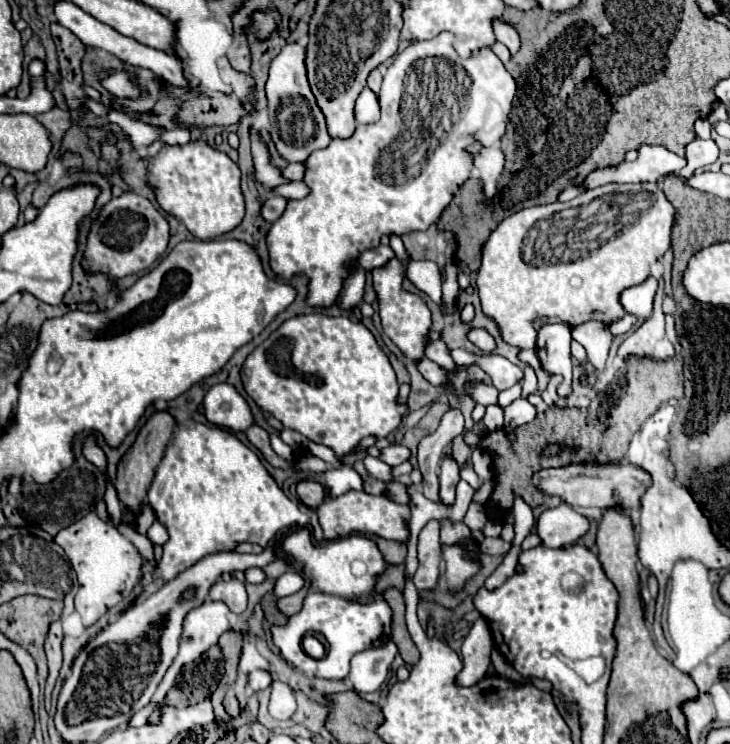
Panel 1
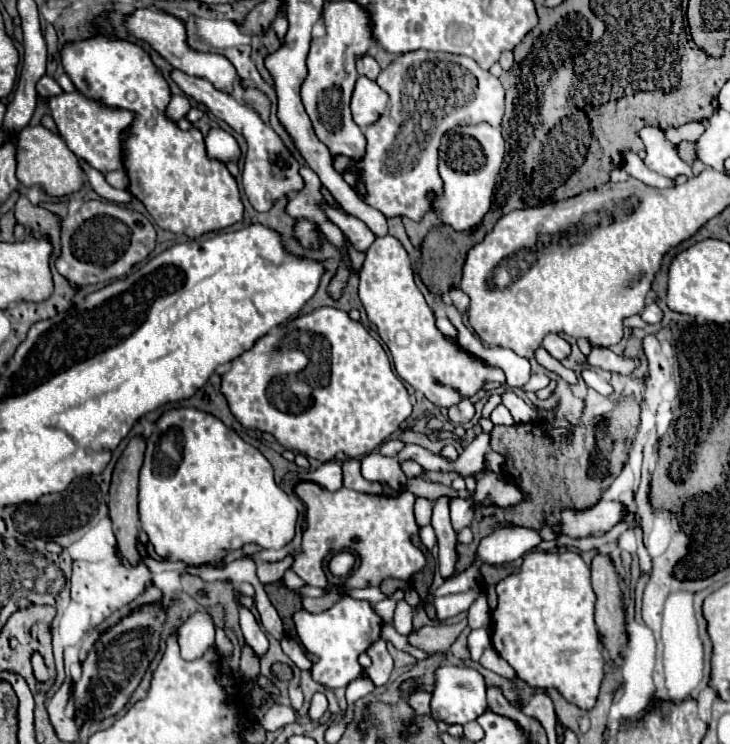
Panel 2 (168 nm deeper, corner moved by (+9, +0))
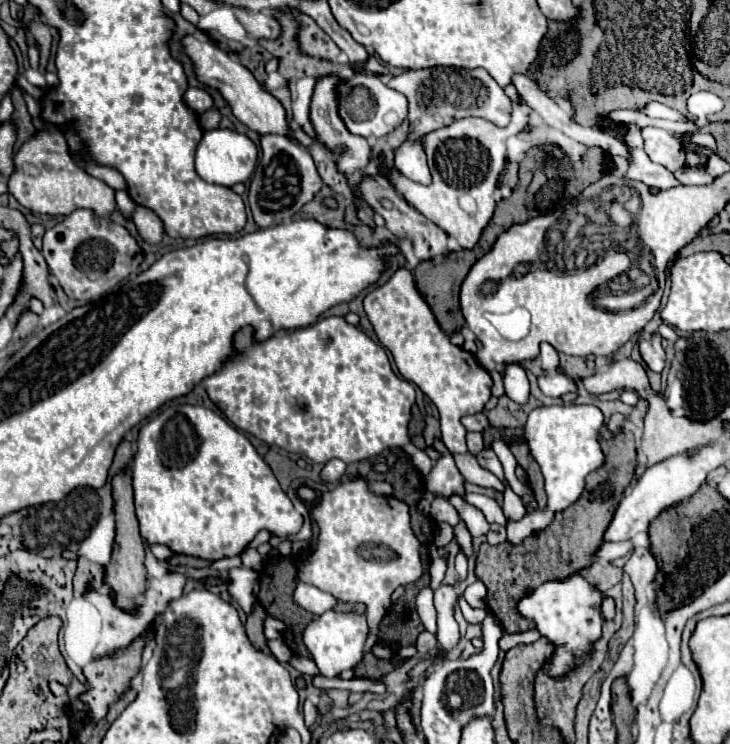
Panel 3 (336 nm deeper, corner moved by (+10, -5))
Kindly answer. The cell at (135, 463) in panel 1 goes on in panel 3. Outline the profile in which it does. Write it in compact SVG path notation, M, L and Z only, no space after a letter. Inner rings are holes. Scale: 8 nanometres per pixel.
M124 468L112 478L112 496L114 496L114 516L116 516L116 542L114 542L114 552L112 560L106 568L106 580L114 590L116 606L132 610L134 598L140 596L146 590L146 568L144 568L144 542L138 532L138 520L134 514L134 492L132 492L132 476Z

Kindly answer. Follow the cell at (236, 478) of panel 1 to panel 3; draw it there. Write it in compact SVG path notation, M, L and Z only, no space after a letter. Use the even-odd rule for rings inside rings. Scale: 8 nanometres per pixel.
M170 406L150 418L138 436L132 474L142 538L148 544L164 544L176 554L218 560L240 554L260 530L268 530L278 538L290 538L302 526L302 516L294 510L270 466L258 456L248 438L204 406Z

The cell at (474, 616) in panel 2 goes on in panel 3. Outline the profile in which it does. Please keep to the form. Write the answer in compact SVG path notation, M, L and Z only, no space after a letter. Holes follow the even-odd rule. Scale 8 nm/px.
M457 585L455 586L455 590L458 597L457 604L461 609L464 618L466 618L466 622L468 622L468 624L482 624L482 620L486 618L486 610L482 610L482 608L472 608L472 606L468 606L468 603L462 596L462 591Z

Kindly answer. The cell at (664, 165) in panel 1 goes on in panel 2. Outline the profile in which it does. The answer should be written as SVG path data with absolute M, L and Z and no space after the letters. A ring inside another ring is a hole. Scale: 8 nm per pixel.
M647 126L639 131L639 136L645 139L647 145L647 157L645 157L647 167L671 179L675 179L677 175L693 177L691 165L687 165L679 155L675 155L675 147L667 143L662 130Z

